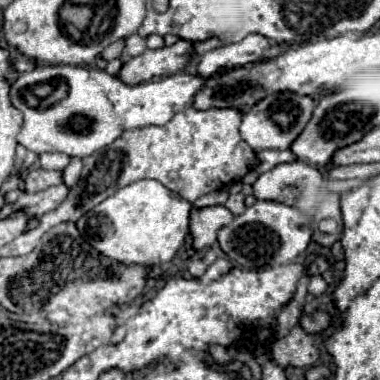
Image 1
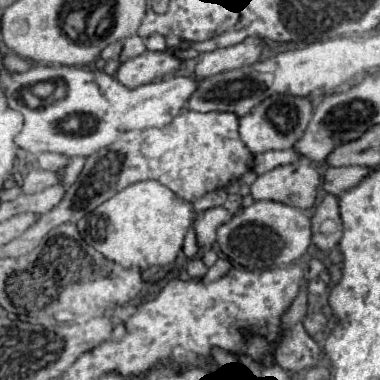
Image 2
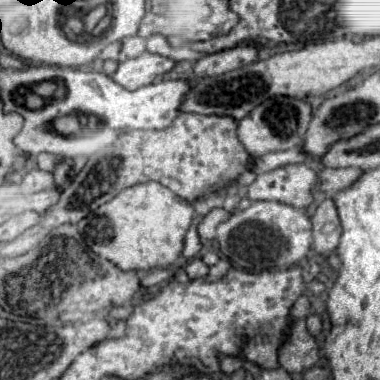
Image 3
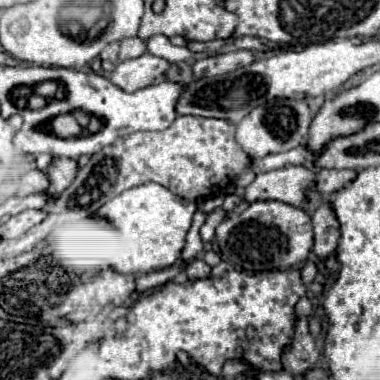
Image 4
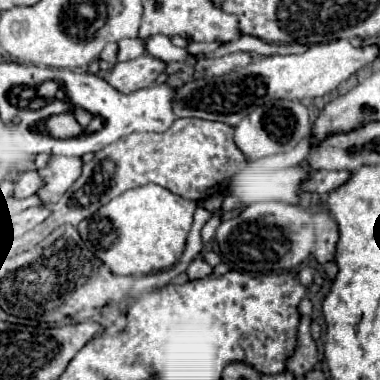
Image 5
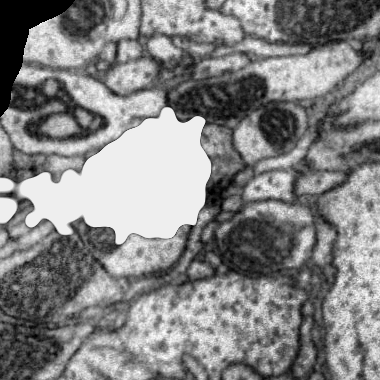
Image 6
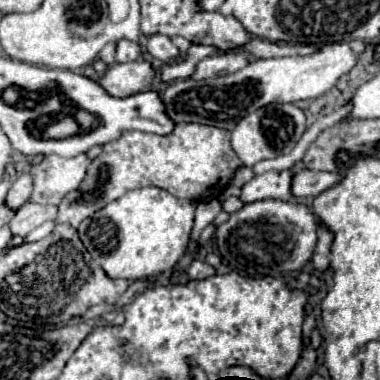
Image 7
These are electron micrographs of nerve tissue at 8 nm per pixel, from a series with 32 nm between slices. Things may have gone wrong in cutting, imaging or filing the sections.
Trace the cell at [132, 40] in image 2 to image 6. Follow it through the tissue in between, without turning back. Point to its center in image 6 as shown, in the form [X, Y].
[129, 50]

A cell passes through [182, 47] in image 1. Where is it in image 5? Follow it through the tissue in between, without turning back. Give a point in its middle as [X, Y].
[128, 76]

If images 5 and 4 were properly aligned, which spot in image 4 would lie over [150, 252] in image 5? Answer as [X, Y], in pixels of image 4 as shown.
[150, 252]

